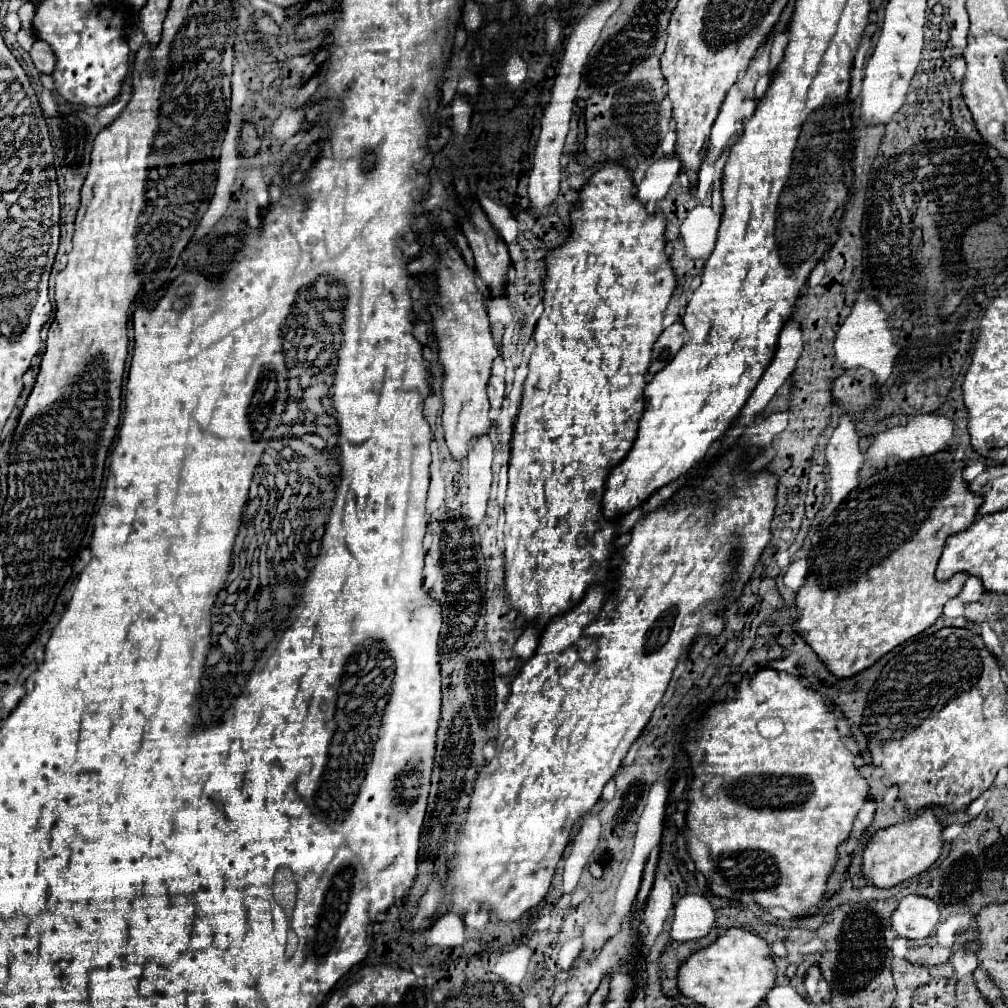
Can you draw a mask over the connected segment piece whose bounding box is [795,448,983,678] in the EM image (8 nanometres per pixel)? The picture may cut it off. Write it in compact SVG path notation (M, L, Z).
M949 448L931 456L893 464L861 480L833 510L835 516L831 512L823 522L821 538L809 554L807 582L797 592L795 606L801 610L801 616L795 624L795 632L817 652L837 678L849 678L869 668L895 646L933 626L943 614L945 602L955 598L965 586L969 574L955 574L947 582L939 582L933 576L945 540L969 528L983 504L983 496L971 492L969 482L963 480L963 468L963 462L957 462L955 452Z

